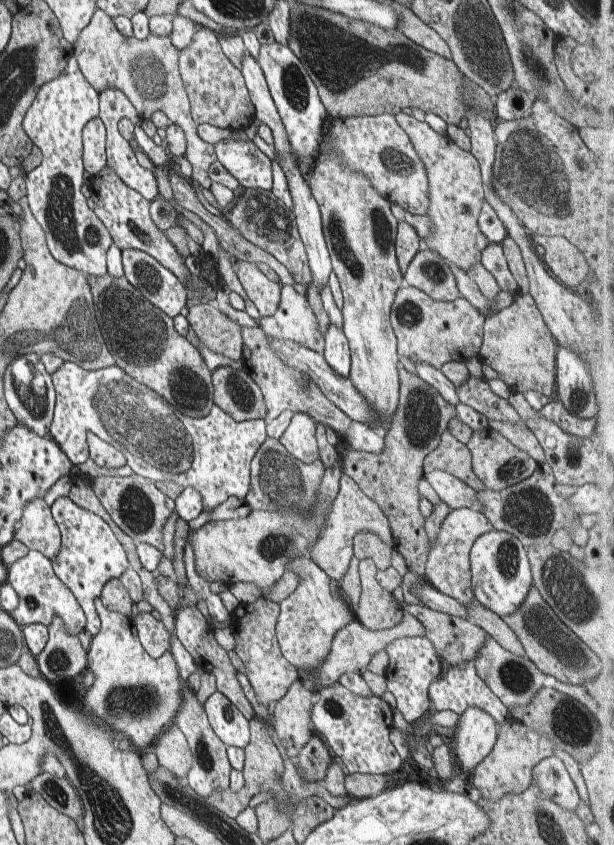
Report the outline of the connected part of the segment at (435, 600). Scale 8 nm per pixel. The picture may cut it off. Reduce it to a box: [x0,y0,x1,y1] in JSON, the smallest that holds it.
[412,581,469,620]

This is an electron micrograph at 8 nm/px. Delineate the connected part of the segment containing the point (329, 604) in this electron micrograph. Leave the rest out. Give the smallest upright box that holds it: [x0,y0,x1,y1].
[275,555,355,674]

